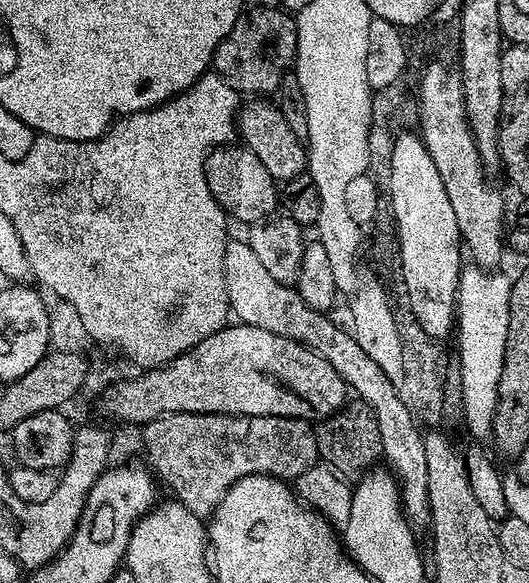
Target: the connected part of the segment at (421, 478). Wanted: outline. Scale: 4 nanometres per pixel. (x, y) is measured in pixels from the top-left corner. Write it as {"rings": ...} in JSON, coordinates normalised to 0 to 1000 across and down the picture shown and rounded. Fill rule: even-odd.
{"rings":[[[469,415],[427,417],[422,468],[433,525],[439,539],[457,556],[488,559],[490,564],[527,573],[529,578],[550,580],[584,597],[590,607],[614,614],[626,631],[641,640],[654,666],[664,667],[665,676],[669,671],[675,676],[669,679],[701,700],[716,729],[720,777],[726,789],[735,791],[733,806],[750,816],[758,839],[758,870],[766,875],[773,899],[784,907],[809,906],[807,775],[800,770],[803,750],[790,720],[762,695],[752,659],[737,654],[732,640],[724,640],[724,633],[716,633],[709,619],[701,619],[701,612],[686,602],[686,592],[679,592],[658,566],[643,568],[622,549],[620,539],[588,530],[561,501],[560,491],[520,482],[520,475],[512,475],[512,468],[505,468],[505,460],[490,449],[490,441],[482,441],[482,427],[474,427]]]}

